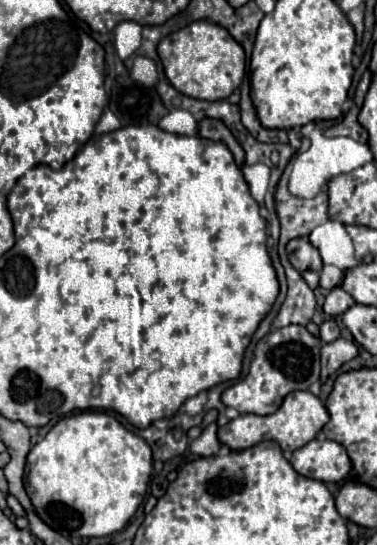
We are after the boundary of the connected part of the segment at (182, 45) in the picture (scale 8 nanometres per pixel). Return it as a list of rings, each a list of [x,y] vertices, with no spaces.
[[[204,19],[194,21],[164,37],[158,43],[158,57],[174,89],[204,101],[228,99],[232,91],[240,87],[246,71],[246,55],[242,45],[224,27]]]

